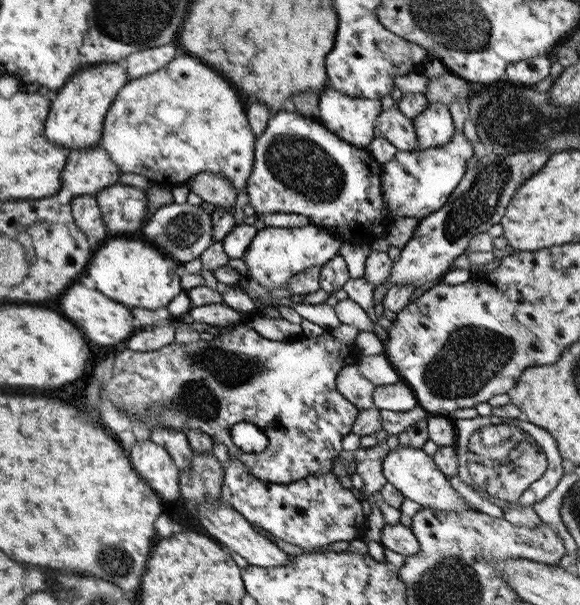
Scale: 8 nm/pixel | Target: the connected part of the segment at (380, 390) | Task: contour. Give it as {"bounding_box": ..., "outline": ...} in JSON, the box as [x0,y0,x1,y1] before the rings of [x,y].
{"bounding_box":[371,380,418,412],"outline":[[[400,380],[395,384],[374,387],[371,399],[378,410],[406,412],[418,406],[408,386]]]}

